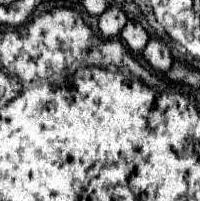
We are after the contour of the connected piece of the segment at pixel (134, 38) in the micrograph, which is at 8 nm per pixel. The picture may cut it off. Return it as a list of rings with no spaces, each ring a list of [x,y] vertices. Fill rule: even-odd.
[[[127,22],[127,26],[121,32],[121,38],[125,40],[125,44],[135,52],[135,54],[143,54],[145,44],[149,42],[149,34],[135,22]]]

